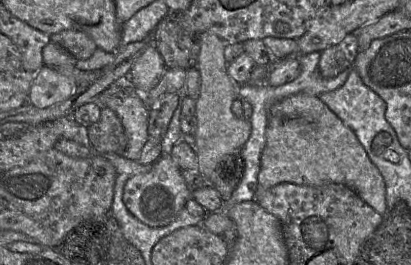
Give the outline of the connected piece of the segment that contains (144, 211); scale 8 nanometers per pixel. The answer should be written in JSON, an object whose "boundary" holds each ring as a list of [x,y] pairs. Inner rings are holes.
{"boundary":[[[163,154],[151,165],[148,172],[131,177],[123,189],[123,202],[129,212],[143,224],[159,228],[173,222],[185,207],[193,191],[181,175],[181,169],[172,160],[171,154]]]}

